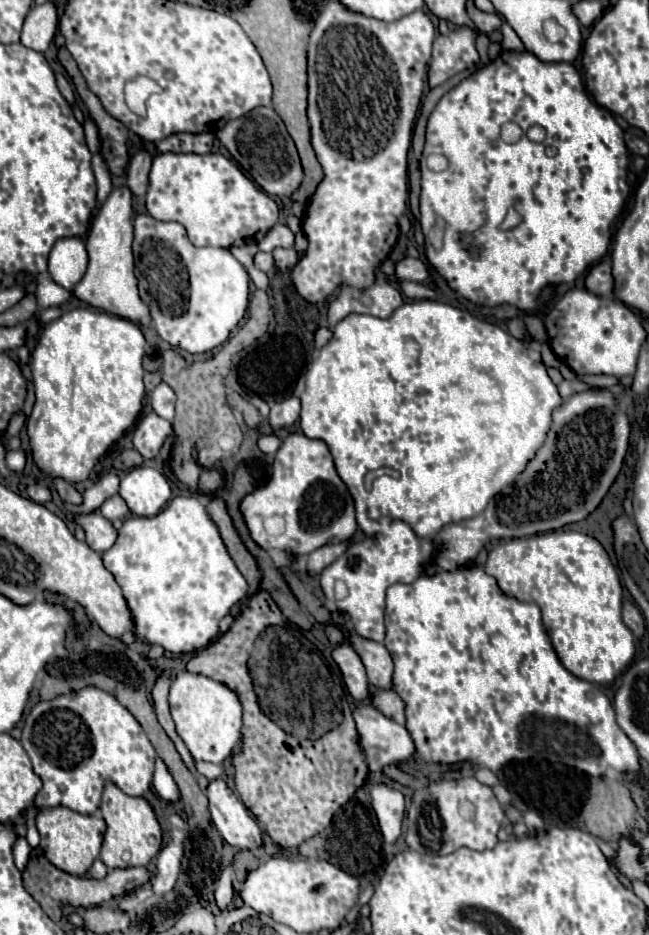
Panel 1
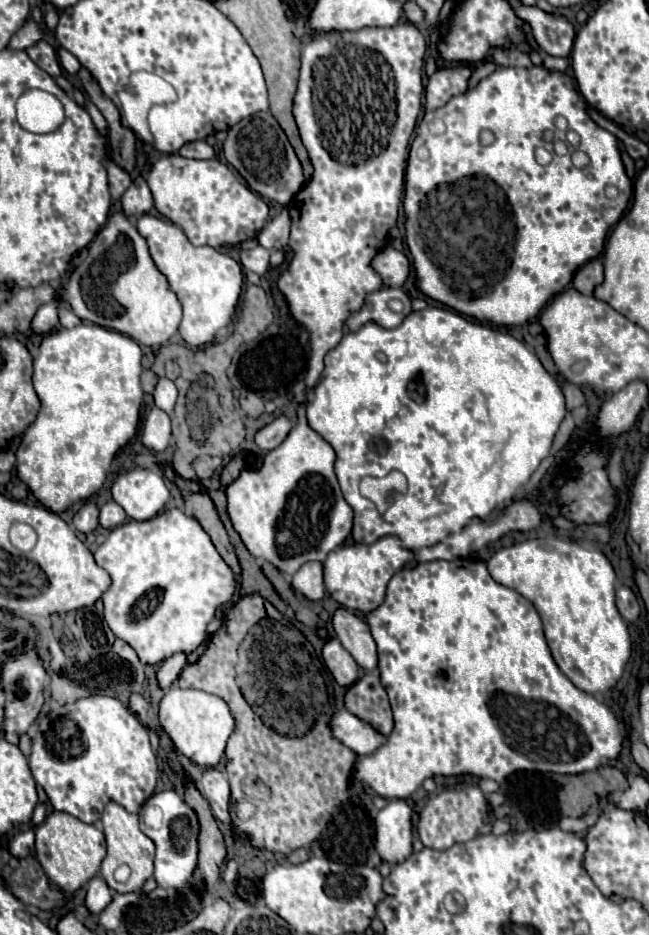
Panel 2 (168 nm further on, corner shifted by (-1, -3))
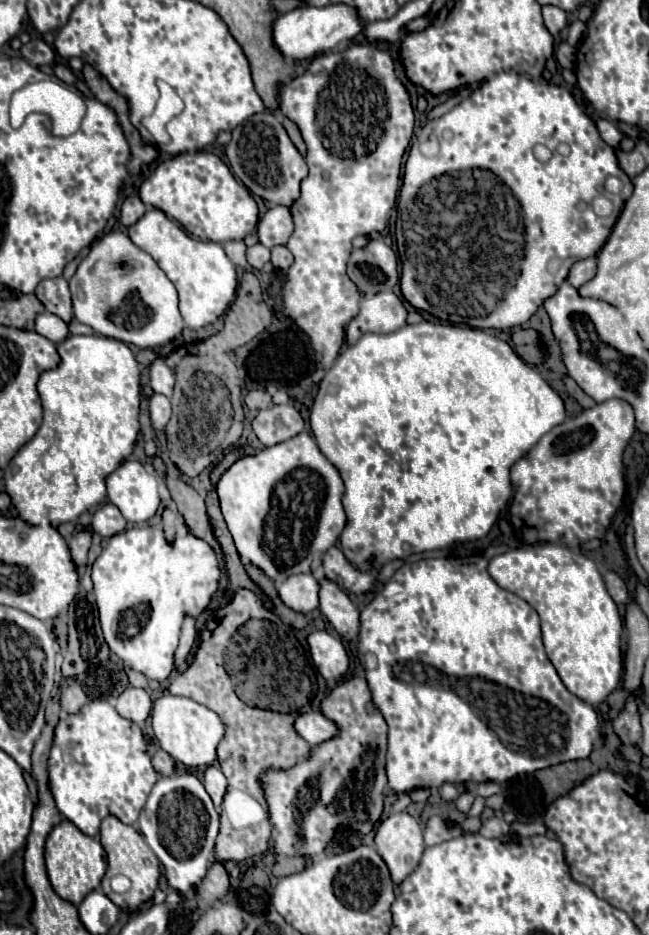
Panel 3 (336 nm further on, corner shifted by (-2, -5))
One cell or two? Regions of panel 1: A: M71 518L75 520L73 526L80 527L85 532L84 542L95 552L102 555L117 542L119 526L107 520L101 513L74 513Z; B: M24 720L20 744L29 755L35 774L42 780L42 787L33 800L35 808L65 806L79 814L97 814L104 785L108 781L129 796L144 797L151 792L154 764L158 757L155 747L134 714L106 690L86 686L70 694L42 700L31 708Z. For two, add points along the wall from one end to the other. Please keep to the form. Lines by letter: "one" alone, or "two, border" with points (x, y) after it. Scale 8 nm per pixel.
A: one
B: one

